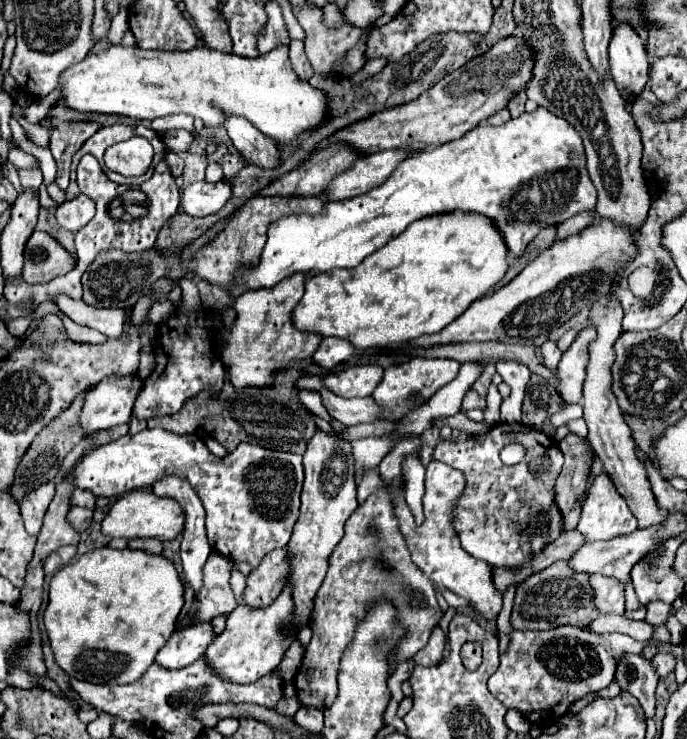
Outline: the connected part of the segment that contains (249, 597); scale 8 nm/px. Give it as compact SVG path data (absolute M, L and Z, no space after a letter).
M286 548L272 550L256 570L250 572L244 590L244 602L252 608L262 608L270 604L280 592L290 576L290 558Z

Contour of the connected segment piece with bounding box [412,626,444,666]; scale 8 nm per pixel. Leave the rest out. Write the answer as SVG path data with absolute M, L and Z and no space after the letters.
M436 626L436 628L432 630L432 636L430 636L426 648L422 648L412 660L414 660L416 664L422 664L422 666L434 666L434 664L440 662L442 650L444 650L444 634L442 634L440 626Z

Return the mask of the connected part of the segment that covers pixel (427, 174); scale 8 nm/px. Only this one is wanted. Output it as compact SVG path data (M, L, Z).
M536 108L534 112L524 112L518 118L502 126L478 124L460 140L430 148L414 158L408 158L392 172L392 176L378 188L348 198L342 202L330 202L316 216L286 216L270 224L268 242L264 246L260 264L250 270L238 270L238 284L230 290L232 296L240 296L246 290L268 288L288 278L294 272L326 272L330 268L354 268L368 254L382 248L390 238L406 230L408 224L420 220L428 214L464 210L478 212L492 218L502 232L508 252L512 258L520 258L522 250L532 242L532 238L550 224L562 224L570 216L582 210L592 210L596 204L596 188L586 170L586 156L582 138L578 132L562 120L560 116L548 112L548 108Z

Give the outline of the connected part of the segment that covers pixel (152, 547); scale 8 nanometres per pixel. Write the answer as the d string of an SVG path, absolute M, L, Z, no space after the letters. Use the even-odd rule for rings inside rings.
M136 538L136 540L130 540L128 546L130 548L144 548L146 552L152 552L152 554L162 552L162 540L156 540L156 538Z

